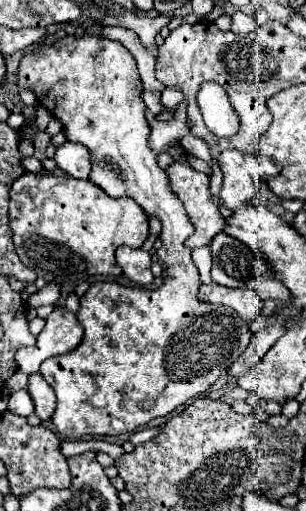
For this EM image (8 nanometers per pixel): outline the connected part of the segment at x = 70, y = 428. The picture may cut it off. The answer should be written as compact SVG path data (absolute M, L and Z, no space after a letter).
M93 24L81 38L65 36L53 46L25 54L19 66L17 84L19 90L31 88L37 100L63 122L71 142L89 146L93 154L93 170L89 174L91 182L95 182L111 196L131 196L145 212L161 220L163 246L156 254L166 266L167 278L163 286L155 290L123 286L117 282L95 282L81 296L77 318L85 328L83 342L73 352L65 356L53 356L41 366L43 378L49 382L57 396L57 408L51 416L51 422L59 434L69 440L81 438L85 434L117 436L135 432L151 420L171 414L189 398L207 392L221 376L221 364L227 362L227 366L231 366L251 342L251 330L235 310L205 304L197 298L201 286L199 270L191 260L191 250L185 246L185 240L193 234L193 224L181 200L171 192L167 174L157 164L157 154L149 148L151 128L145 120L145 102L141 100L143 88L135 58L121 42L101 36L101 30L101 24Z

